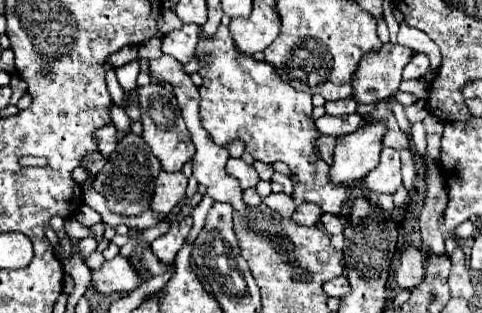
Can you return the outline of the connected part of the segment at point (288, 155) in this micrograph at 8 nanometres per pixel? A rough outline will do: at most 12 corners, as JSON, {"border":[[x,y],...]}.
{"border":[[228,32],[194,50],[212,140],[286,162],[294,202],[340,214],[314,152],[312,96],[238,54]]}

